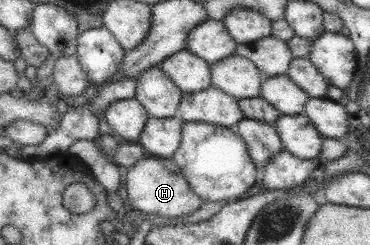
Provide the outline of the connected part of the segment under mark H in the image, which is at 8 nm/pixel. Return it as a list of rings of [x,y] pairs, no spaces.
[[[151,154],[141,155],[136,163],[125,169],[126,195],[132,209],[151,213],[159,217],[185,217],[194,213],[203,201],[191,190],[180,169],[171,158],[160,158]]]

